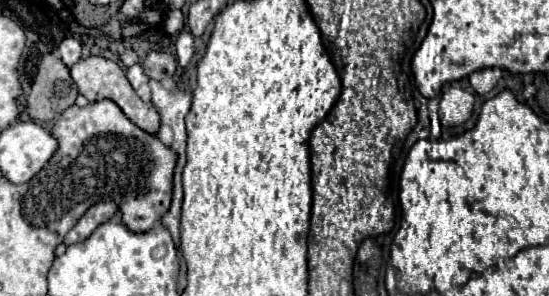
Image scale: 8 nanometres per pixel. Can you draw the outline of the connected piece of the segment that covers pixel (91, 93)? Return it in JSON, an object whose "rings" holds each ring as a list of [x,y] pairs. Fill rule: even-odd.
{"rings":[[[90,56],[90,58],[82,58],[80,62],[76,62],[72,68],[72,78],[74,82],[78,84],[78,90],[82,96],[88,98],[88,102],[98,102],[98,100],[112,100],[120,106],[120,110],[138,126],[142,128],[144,132],[156,136],[158,134],[158,128],[160,128],[160,116],[156,112],[156,108],[152,106],[152,102],[144,102],[136,92],[134,88],[130,86],[124,70],[114,62],[114,60],[108,60],[104,56]]]}

